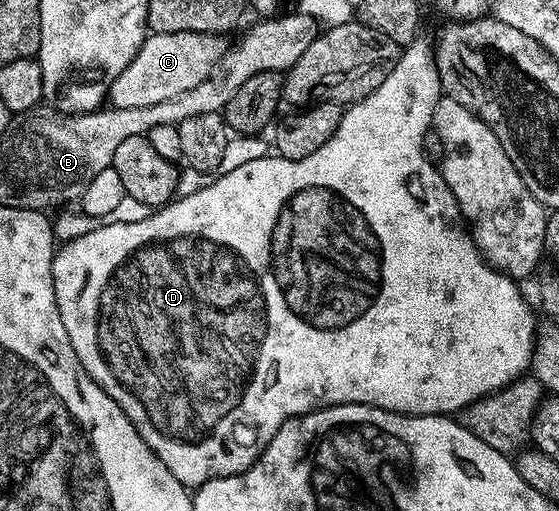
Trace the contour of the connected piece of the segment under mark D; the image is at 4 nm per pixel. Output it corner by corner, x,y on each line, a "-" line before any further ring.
424,38
412,40
404,45
401,57
395,62
394,69
389,73
383,84
374,93
363,96
362,100
348,105
342,111
341,121
331,134
331,138
315,154
311,154
302,160
284,160
279,155
268,154
251,161
245,166
239,166
230,173
220,173
213,184
197,193
182,196
171,200
168,204
150,211
144,221
119,222
118,224
100,223
96,230
76,237
71,241
71,248
67,249
65,256
54,255
53,258
53,289
59,306
59,314
63,318
63,327
70,336
69,341
87,374
97,383
110,398
123,410
147,446
167,466
167,470
176,472
179,482
190,490
196,490
209,480
238,476
240,472
246,472
250,466
263,454
266,446
275,438
277,432
289,420
296,416
305,416
308,412
315,412
318,408
331,408
334,404
366,404
372,408
382,408
388,412
398,412
404,416
440,416
442,414
457,414
468,404
473,404
483,396
490,396
492,392
498,392
508,388
514,380
518,379
526,371
530,358
535,349
535,332
533,334
533,312
529,309
527,301
521,297
518,281
513,277
498,272
481,256
481,251
473,244
473,238
469,235
468,227
461,215
457,200
451,194
451,190
445,185
441,177
441,169
425,157
423,150
423,138
431,131
435,106
443,98
441,90
441,78
437,69
437,57
432,43

